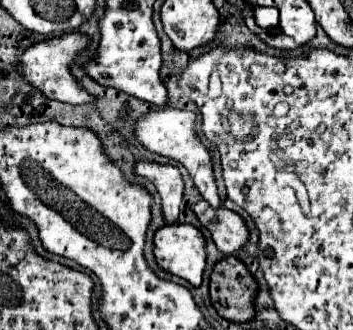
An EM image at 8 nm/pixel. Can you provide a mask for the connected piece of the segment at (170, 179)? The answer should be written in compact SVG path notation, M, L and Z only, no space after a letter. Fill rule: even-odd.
M140 160L134 168L138 176L148 178L156 190L162 196L162 212L168 224L174 224L180 206L184 202L184 180L180 176L180 170L172 164L158 164L152 160Z

